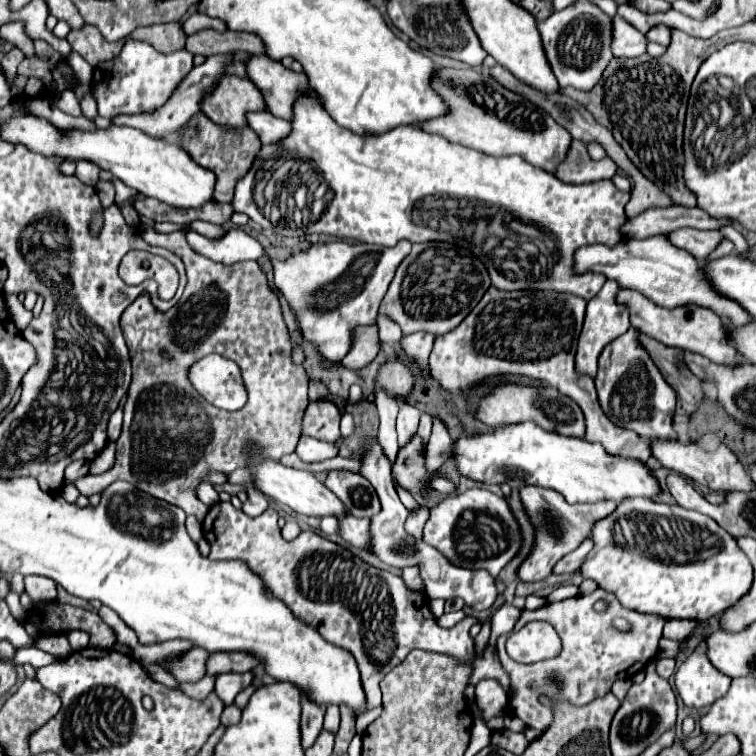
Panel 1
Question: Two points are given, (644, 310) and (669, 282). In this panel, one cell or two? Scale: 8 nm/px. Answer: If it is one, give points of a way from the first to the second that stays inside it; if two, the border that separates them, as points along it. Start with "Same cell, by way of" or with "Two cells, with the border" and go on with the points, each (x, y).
Two cells, with the border (621, 289), (636, 290), (656, 305), (661, 305), (668, 309), (674, 309), (674, 307), (682, 306), (685, 303), (695, 303), (701, 306)

